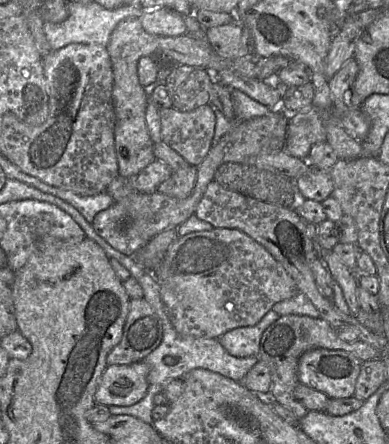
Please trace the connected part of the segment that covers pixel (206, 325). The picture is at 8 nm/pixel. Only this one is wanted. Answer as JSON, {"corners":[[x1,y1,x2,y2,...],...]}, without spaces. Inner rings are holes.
{"corners":[[214,228,177,237,155,269,159,292,174,329,182,336,216,338,229,330,255,325,277,302,298,293,293,278,258,242,237,229]]}

